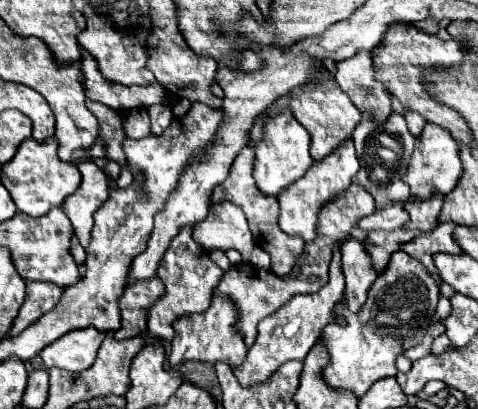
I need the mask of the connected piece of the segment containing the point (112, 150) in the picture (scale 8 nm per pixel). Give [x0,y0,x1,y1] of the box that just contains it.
[87,99,125,163]

